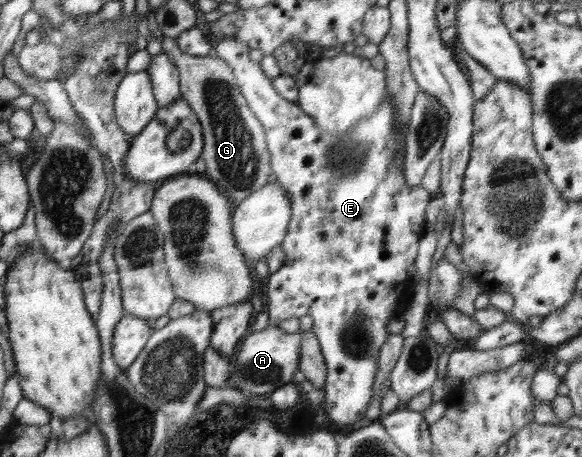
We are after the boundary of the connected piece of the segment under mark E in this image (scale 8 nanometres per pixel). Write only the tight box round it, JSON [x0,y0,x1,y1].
[214,38,432,427]

